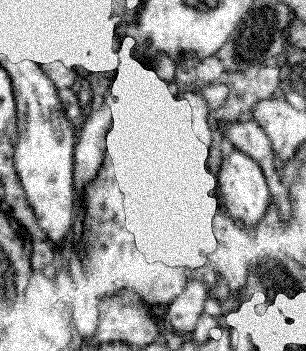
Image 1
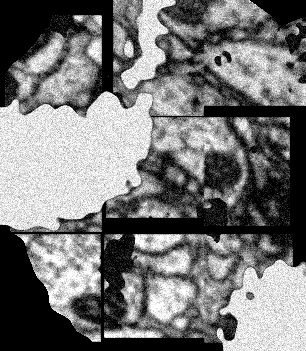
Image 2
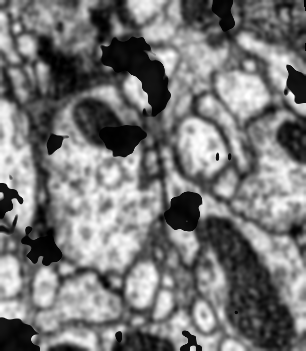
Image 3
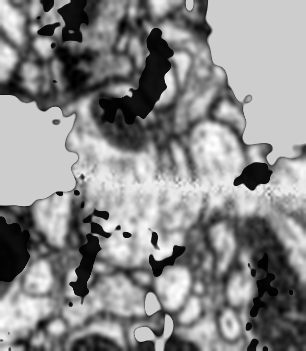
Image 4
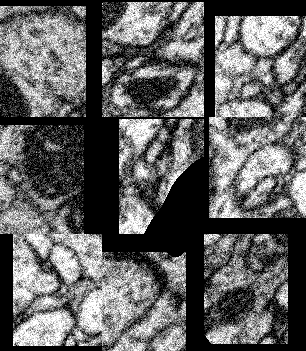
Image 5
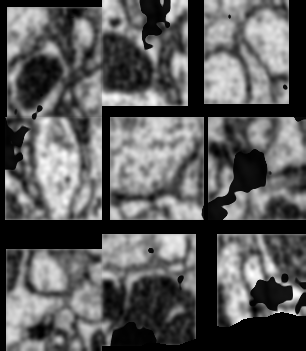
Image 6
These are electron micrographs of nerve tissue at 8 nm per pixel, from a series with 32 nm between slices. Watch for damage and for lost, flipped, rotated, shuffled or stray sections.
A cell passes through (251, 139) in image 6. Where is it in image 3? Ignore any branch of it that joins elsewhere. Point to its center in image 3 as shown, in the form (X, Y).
(225, 187)

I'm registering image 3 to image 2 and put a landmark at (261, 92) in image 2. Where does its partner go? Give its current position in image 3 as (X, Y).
(21, 143)

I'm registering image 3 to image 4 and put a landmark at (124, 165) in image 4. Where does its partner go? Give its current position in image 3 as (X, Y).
(108, 163)

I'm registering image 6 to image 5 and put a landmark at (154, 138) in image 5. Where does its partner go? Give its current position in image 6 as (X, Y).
(32, 163)

